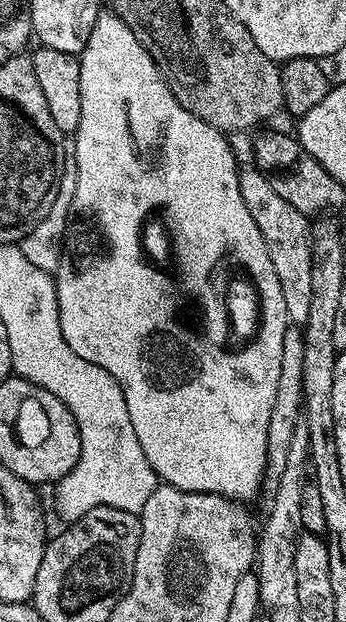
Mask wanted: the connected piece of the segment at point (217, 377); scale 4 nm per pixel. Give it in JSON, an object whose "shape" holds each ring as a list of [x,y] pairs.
{"shape":[[[113,16],[110,19],[110,22],[105,22],[105,20],[97,21],[95,28],[91,28],[91,40],[87,40],[83,52],[79,55],[81,60],[79,96],[83,100],[83,116],[79,120],[79,128],[72,141],[75,144],[75,159],[76,167],[78,168],[73,202],[75,205],[81,206],[81,210],[95,211],[97,218],[101,218],[103,224],[101,230],[109,230],[109,244],[113,245],[113,254],[110,258],[103,259],[102,262],[93,262],[93,266],[85,266],[85,270],[56,275],[59,328],[63,332],[63,340],[67,340],[67,344],[73,347],[76,354],[91,360],[91,364],[99,364],[104,370],[111,372],[111,376],[115,376],[119,388],[123,388],[125,399],[127,400],[127,413],[131,416],[135,436],[139,436],[143,456],[147,456],[151,468],[157,473],[157,477],[162,483],[180,490],[186,490],[192,494],[224,494],[232,498],[234,502],[249,504],[249,501],[257,493],[260,495],[263,490],[265,465],[267,464],[267,424],[271,420],[269,416],[271,408],[275,408],[275,388],[279,388],[279,368],[283,368],[283,336],[287,332],[289,325],[291,325],[287,304],[283,300],[283,288],[279,288],[279,276],[275,276],[275,264],[271,264],[271,256],[267,252],[263,232],[259,232],[251,212],[247,212],[247,204],[243,204],[243,192],[239,192],[239,163],[231,147],[229,147],[228,137],[222,131],[216,130],[211,124],[199,120],[199,116],[187,112],[187,108],[183,108],[179,104],[179,100],[175,100],[175,96],[169,90],[169,85],[165,83],[160,70],[153,63],[153,57],[145,51],[143,44],[139,44],[139,40],[135,40],[135,32],[131,32],[131,28],[127,28],[127,24],[123,24],[121,18]]]}

